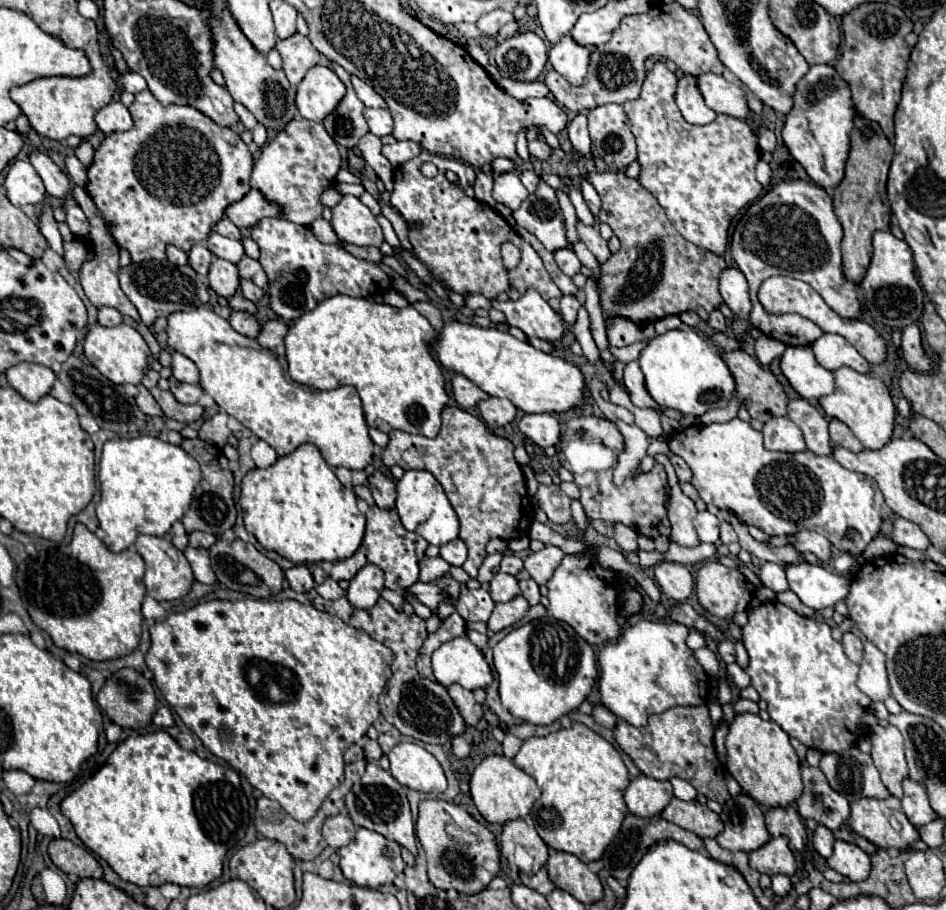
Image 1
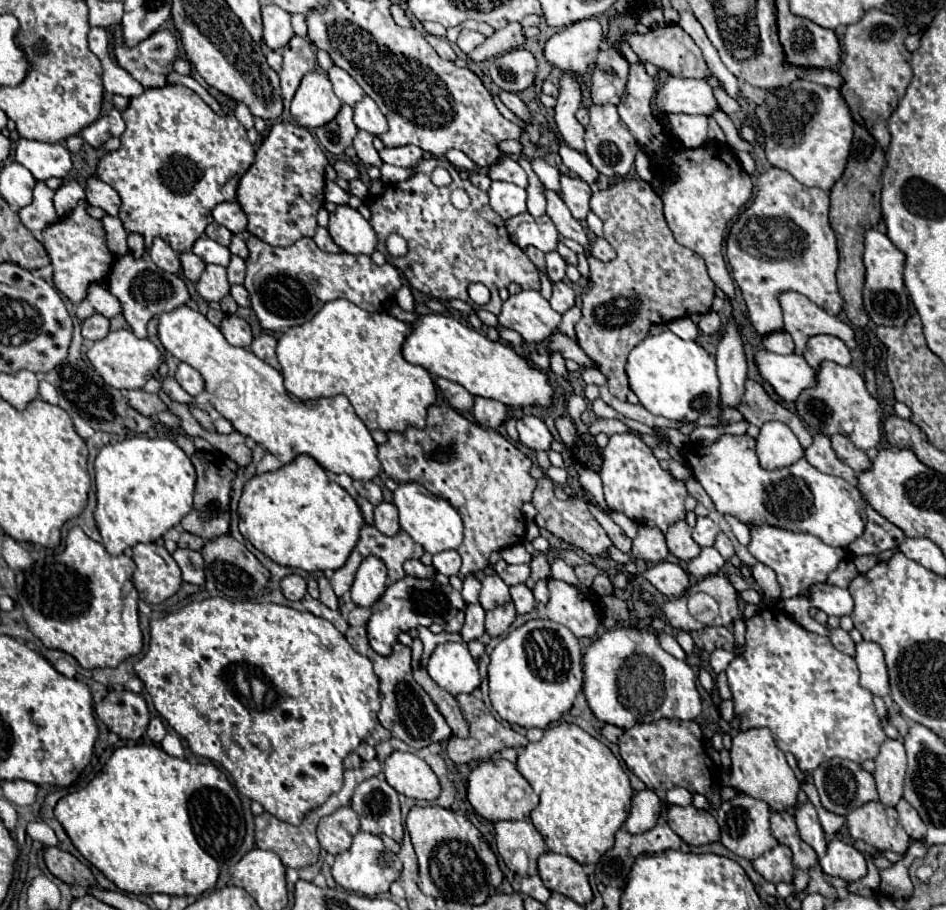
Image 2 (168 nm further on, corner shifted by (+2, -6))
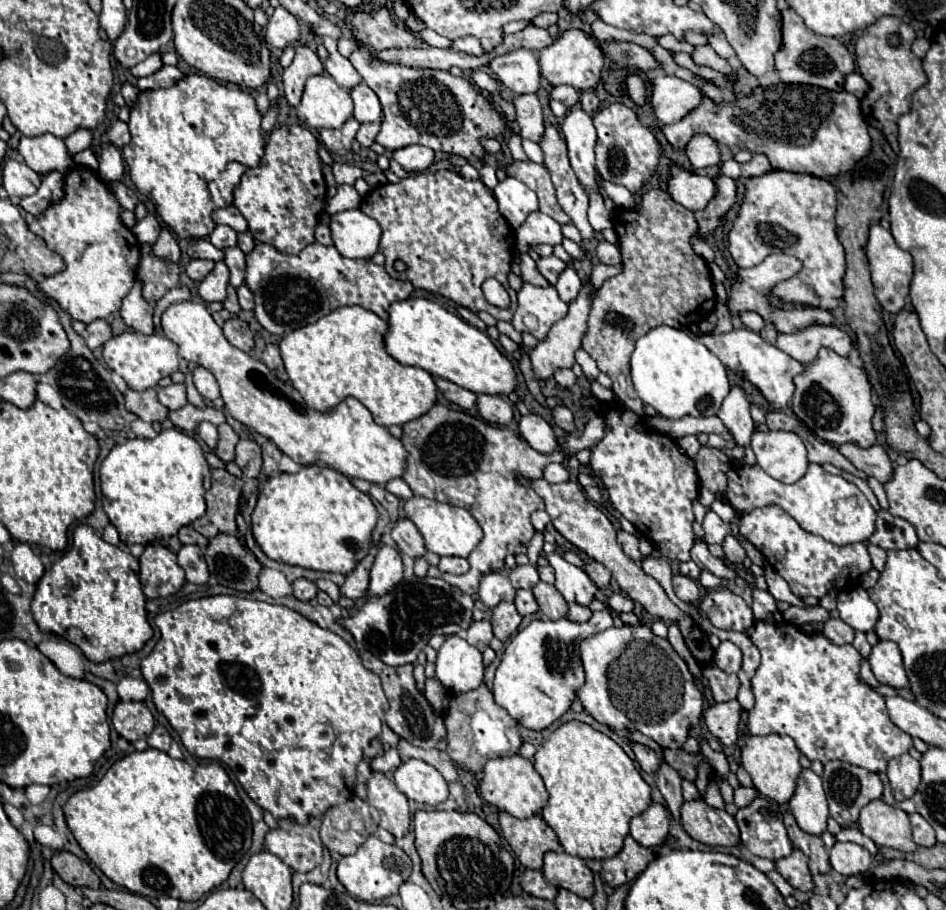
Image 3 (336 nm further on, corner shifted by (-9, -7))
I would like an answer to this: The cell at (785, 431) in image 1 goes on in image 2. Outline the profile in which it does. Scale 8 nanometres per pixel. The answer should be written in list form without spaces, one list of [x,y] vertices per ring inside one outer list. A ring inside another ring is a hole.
[[[769,421],[757,437],[757,457],[763,469],[781,469],[803,457],[803,447],[795,433],[781,421]]]

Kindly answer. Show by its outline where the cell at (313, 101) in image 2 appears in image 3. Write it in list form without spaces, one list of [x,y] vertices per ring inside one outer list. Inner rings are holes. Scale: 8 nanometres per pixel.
[[[328,74],[310,76],[296,112],[298,118],[310,128],[338,128],[352,116],[350,94]]]

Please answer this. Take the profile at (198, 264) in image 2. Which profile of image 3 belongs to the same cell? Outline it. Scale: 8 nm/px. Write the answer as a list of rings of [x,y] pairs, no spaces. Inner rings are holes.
[[[192,260],[192,262],[186,266],[186,274],[188,274],[192,280],[200,282],[200,280],[204,280],[204,276],[206,276],[212,268],[214,268],[214,262],[210,262],[210,260]]]

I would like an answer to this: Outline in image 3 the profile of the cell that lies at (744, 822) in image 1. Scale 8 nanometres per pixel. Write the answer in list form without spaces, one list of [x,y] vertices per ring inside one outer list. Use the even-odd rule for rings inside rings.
[[[758,796],[750,806],[740,808],[734,818],[740,828],[744,848],[754,856],[778,860],[794,850],[776,802]]]

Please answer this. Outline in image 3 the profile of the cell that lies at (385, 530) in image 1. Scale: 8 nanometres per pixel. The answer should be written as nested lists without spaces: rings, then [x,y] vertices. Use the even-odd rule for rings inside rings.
[[[374,544],[370,548],[370,554],[352,570],[352,574],[346,576],[346,582],[340,586],[342,596],[346,596],[350,600],[358,600],[358,598],[366,596],[368,584],[370,584],[370,568],[374,564],[374,556],[376,556],[378,548],[380,548],[380,544]]]

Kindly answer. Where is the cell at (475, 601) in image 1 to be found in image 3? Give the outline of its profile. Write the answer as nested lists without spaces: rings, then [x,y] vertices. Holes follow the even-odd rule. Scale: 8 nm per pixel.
[[[482,620],[482,622],[472,622],[470,628],[468,628],[468,644],[472,646],[488,646],[490,640],[494,638],[492,634],[492,624],[488,620]]]

